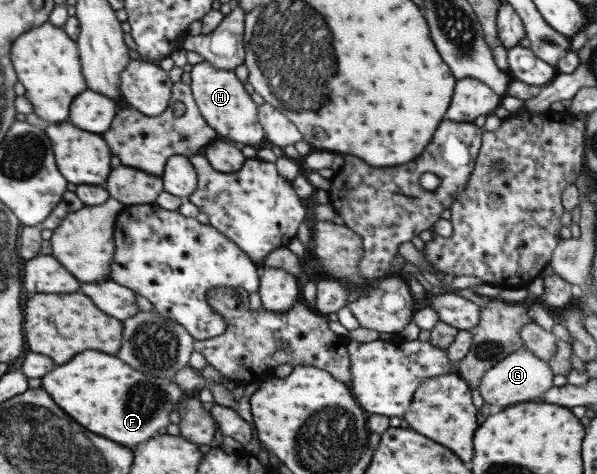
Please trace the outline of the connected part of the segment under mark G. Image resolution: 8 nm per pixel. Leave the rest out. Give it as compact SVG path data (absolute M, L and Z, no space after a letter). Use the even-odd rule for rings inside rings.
M523 348L507 355L486 371L477 389L485 403L498 407L498 409L504 409L516 403L538 401L542 394L553 386L553 376L548 362L538 359L530 350Z

